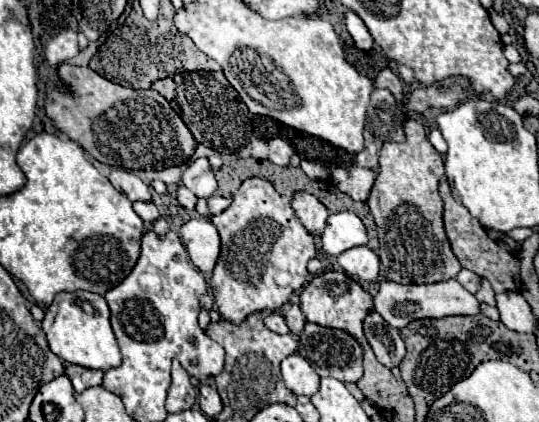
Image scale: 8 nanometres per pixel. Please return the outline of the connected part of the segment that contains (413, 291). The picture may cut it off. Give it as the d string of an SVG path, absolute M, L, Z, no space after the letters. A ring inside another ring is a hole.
M445 280L445 282L435 282L435 284L397 284L397 282L381 282L379 292L373 300L373 310L393 328L401 330L413 320L419 318L443 318L443 316L455 316L455 314L477 314L479 312L479 302L477 298L467 292L457 280Z

